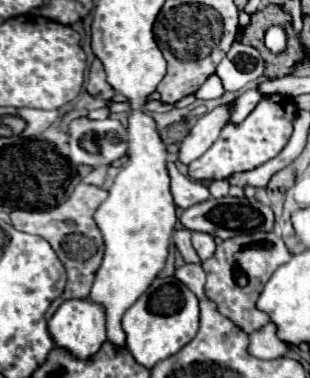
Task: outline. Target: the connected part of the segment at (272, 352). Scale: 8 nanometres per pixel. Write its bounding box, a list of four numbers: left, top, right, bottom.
[250,322,290,360]

